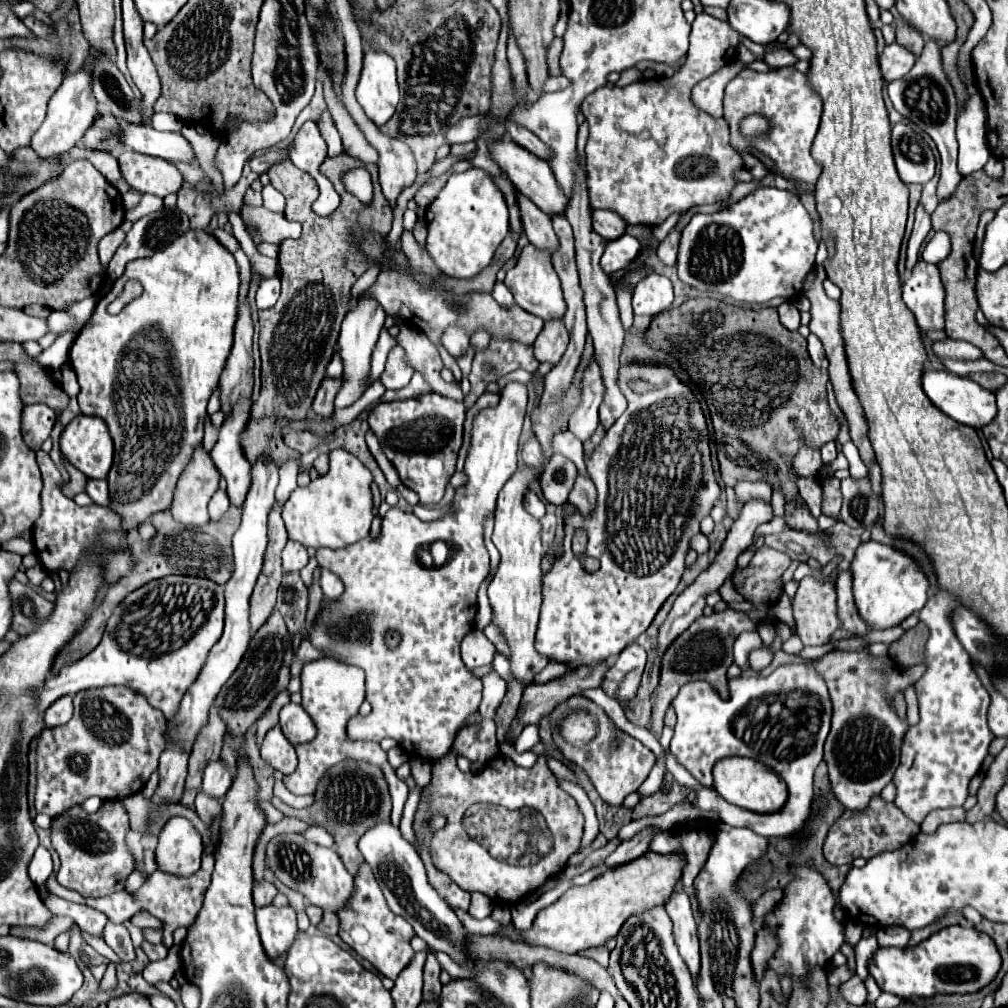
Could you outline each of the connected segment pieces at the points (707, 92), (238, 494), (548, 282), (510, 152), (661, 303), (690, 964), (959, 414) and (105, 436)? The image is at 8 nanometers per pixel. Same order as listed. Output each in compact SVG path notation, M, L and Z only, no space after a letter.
M735 61L731 65L725 65L723 69L713 73L711 77L699 81L691 91L693 105L697 109L709 113L715 119L723 117L723 89L731 81L731 77L735 77L743 67L745 67L745 63Z
M239 399L231 407L231 417L227 417L219 429L219 439L211 451L211 457L221 473L227 479L227 495L231 505L241 507L251 485L251 463L247 461L241 449L241 433L249 421L253 399Z
M531 243L527 247L523 247L519 263L513 269L507 271L505 285L513 293L515 303L519 307L523 307L527 313L537 315L543 321L563 319L563 313L567 311L567 305L565 305L565 299L563 299L563 293L561 293L559 277L557 277L553 265L551 265L551 253L547 249L539 249Z
M497 141L489 145L489 151L493 153L495 161L501 165L501 169L507 173L507 177L511 179L511 183L515 183L515 187L519 191L523 191L543 213L547 213L549 217L557 215L557 213L565 213L567 209L567 197L561 189L561 185L557 183L551 167L547 161L539 161L539 157L527 153L525 149L519 149L517 145L513 145L513 141Z
M649 273L643 281L637 283L633 291L633 311L635 315L659 315L669 309L673 303L673 285L671 281L657 273Z
M681 885L675 887L673 895L665 903L665 909L673 921L673 937L679 949L679 955L683 957L693 983L697 985L697 975L701 969L701 959L699 959L699 939L697 939L697 923L691 913L691 903L687 893L681 889Z
M927 369L923 375L923 389L927 393L927 397L951 419L955 419L957 423L969 425L973 429L983 429L985 425L989 425L995 415L997 415L997 405L995 405L995 393L983 389L981 385L977 385L975 381L971 381L969 377L955 377L947 371L939 373L935 369Z
M77 415L61 433L59 439L63 457L89 479L105 479L111 461L113 445L107 425L99 417Z

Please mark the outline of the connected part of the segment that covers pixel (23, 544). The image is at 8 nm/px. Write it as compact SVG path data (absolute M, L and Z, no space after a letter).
M18 537L4 543L3 549L25 556L34 551L34 545L32 541Z

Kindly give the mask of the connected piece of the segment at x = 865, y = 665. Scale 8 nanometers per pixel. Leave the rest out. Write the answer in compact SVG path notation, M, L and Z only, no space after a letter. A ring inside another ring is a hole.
M832 650L819 659L805 661L803 657L789 655L778 651L771 664L760 671L760 675L768 676L776 668L788 663L811 663L811 667L825 679L833 703L831 731L825 741L825 763L829 767L829 779L835 797L841 801L845 809L859 811L867 807L871 797L879 795L881 789L893 779L893 773L899 765L899 745L907 721L901 721L895 713L895 707L887 703L885 693L889 697L895 691L903 691L907 685L915 683L923 673L925 665L915 667L899 667L889 657L867 657L863 651ZM885 669L885 673L881 671Z

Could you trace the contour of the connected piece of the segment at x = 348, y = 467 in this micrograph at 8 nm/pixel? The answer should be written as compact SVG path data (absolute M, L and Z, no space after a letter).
M333 449L329 453L329 471L307 487L297 487L283 507L283 521L289 539L315 549L341 549L367 537L375 517L371 483L371 471L355 455L345 449Z

